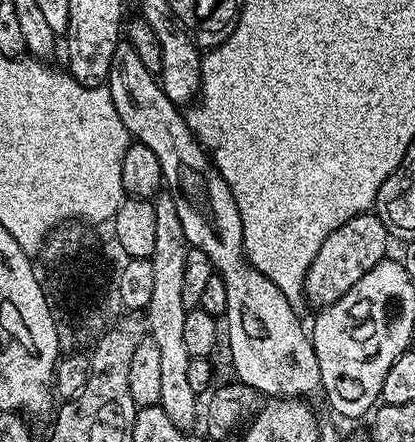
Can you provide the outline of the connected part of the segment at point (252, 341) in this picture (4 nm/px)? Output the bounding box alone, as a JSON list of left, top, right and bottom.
[108,40,322,399]

